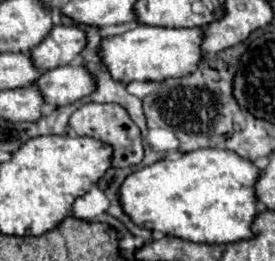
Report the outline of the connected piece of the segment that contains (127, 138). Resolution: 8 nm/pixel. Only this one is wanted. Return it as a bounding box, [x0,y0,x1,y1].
[69,103,143,167]

